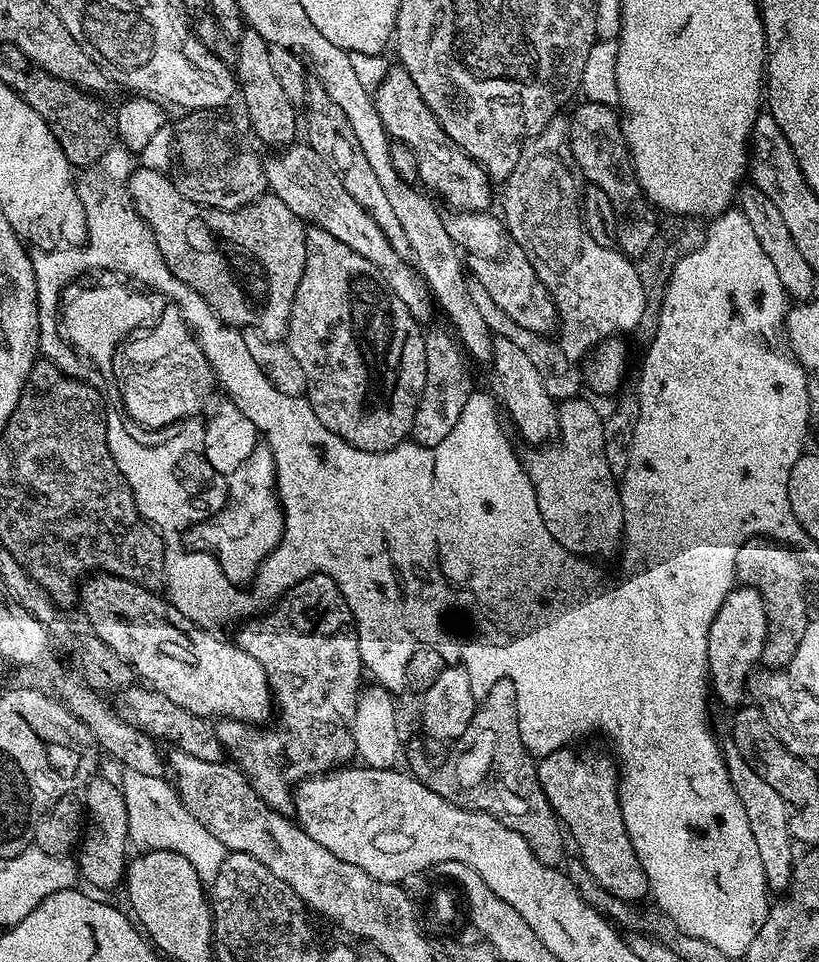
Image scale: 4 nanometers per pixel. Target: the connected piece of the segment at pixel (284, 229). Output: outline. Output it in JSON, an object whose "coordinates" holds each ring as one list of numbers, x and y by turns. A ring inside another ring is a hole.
{"coordinates":[[152,168,133,171,127,181,128,192,136,205,136,213,152,227,154,242,166,258,166,266,190,290,202,294,218,314,218,318,234,328,258,328,266,338,283,341,288,334,288,319,294,306,294,294,298,282,302,282,302,270,306,266,306,238,308,228,277,196,265,194,254,204,235,212,223,212,221,208,203,208,190,202,172,185,171,179]]}

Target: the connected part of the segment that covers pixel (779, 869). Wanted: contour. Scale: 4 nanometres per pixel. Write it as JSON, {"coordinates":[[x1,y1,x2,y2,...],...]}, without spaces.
{"coordinates":[[725,743,723,750,726,770,730,774,730,780,734,782,736,793,742,798,746,816,750,818,750,830,754,833,754,842,757,843,758,854,762,857,762,870,768,879,769,889,773,893,780,892,776,894,787,893,792,883,794,867,794,841,788,825,789,806,782,794,778,794,778,790,774,790,774,786,770,786,770,782,766,782,766,778,762,778,762,774,758,774,758,770,754,770,754,766,746,762,746,758,742,758,736,744]]}

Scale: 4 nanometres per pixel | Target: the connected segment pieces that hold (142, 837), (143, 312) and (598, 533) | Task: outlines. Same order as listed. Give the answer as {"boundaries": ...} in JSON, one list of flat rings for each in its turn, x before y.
{"boundaries":[[[127,770,123,773,125,783,122,788,128,802,128,839,140,850,174,851,182,854,194,866,198,878,203,882,211,882,218,878,218,870,222,870,222,862,226,849,214,834,180,800,180,794,171,783,167,784,164,776,142,774,138,770]],[[100,266,95,272,82,270,78,277,66,280,56,296,54,313,54,323,58,327,55,336,63,341,70,353,65,371,75,380,83,380,95,388,105,401,119,401,120,390,116,387,114,367,118,349,137,330,155,326,162,318,165,306,163,296,141,290,126,274,113,268]],[[565,399,558,408,558,441,523,453,522,463,538,498,538,510,546,530,581,558,617,555,624,531,624,506,617,477,607,465,603,449,603,419,588,400]]]}

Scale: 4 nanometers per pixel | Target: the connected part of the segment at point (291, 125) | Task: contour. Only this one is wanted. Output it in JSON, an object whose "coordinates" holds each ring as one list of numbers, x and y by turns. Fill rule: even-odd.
{"coordinates":[[245,27,244,33,235,41,235,46,234,75,237,85,242,89,242,96,244,92,244,108,248,111,248,124,262,143,269,144,272,150,283,150,297,139,298,108,290,102,290,97,284,93,277,76,274,75,268,53,270,46,250,27]]}

